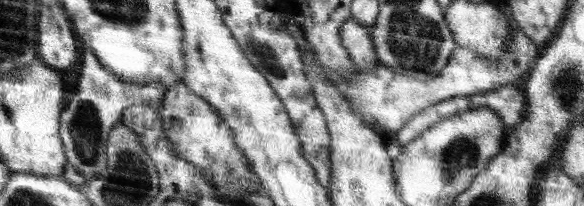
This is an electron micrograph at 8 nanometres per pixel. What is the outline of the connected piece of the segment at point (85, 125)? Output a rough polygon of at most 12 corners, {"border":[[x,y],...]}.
{"border":[[82,44],[76,92],[61,114],[66,158],[85,177],[108,165],[110,130],[147,88]]}

